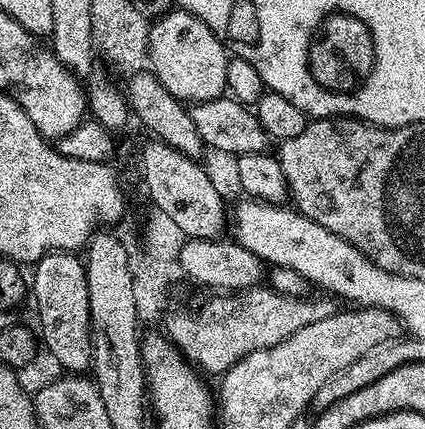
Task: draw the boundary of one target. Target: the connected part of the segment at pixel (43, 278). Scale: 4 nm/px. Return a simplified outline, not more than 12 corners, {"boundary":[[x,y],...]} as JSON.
{"boundary":[[77,253],[33,263],[40,342],[91,369],[88,280]]}

